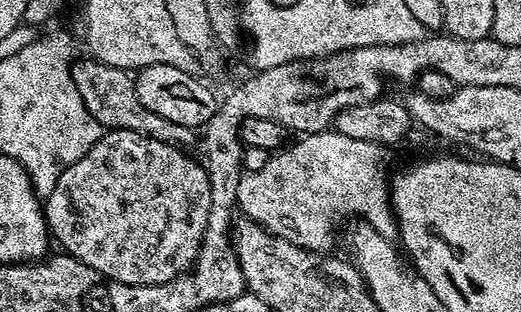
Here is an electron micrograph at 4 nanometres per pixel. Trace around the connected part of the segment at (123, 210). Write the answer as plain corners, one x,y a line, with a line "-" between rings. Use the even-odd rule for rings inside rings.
105,130
100,136
100,140
86,153
86,157
74,161
74,165
70,165
70,169
66,169
66,173
62,173
62,177
58,177
58,185
54,185
54,193
50,193
43,200
44,220
48,222
51,238
55,242
57,239
64,246
61,248
67,254
73,255
75,259
86,265
90,265
90,269
102,273
107,279
113,279
119,283
149,287
178,278
179,275
184,274
195,264
200,252
200,242
206,233
206,223
210,217
210,181
208,180
208,174
204,172
203,162
196,160
195,163
188,154
187,150
177,147
174,143
163,143
157,139
146,137
142,133

